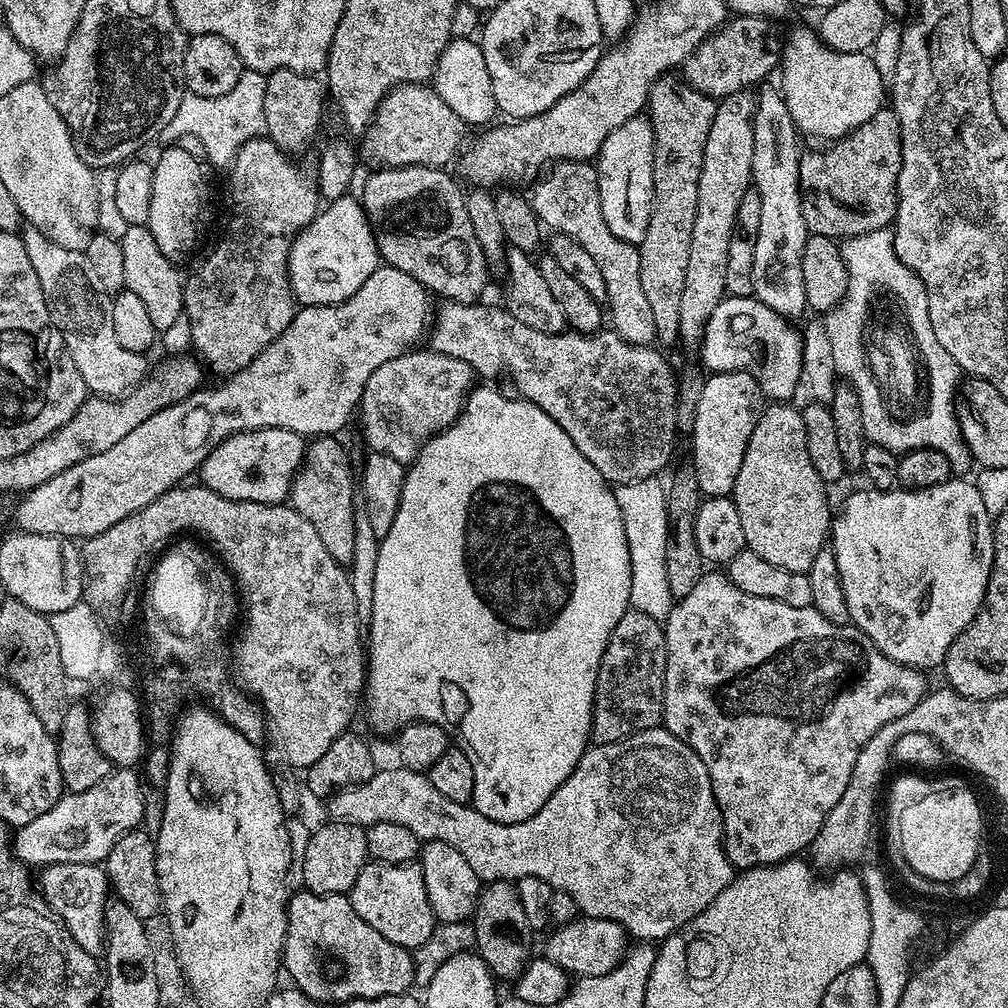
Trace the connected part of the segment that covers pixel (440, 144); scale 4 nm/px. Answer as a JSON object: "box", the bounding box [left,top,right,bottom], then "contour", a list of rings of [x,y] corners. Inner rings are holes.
{"box":[358,84,466,169],"contour":[[[397,84],[382,98],[376,107],[376,115],[372,117],[366,131],[364,141],[358,144],[358,156],[369,165],[369,169],[377,168],[405,168],[406,166],[426,166],[427,168],[444,168],[455,161],[465,147],[464,131],[466,125],[446,102],[436,93],[435,87],[423,84]]]}

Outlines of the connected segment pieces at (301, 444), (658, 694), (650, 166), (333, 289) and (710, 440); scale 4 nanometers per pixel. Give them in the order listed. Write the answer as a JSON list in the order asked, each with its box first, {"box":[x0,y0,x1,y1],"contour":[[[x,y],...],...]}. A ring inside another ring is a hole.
[{"box":[198,428,305,504],"contour":[[[281,428],[235,432],[216,445],[198,469],[199,483],[222,498],[259,504],[282,504],[289,499],[292,479],[304,463],[305,437]]]},{"box":[592,611,666,745],"contour":[[[628,611],[618,618],[618,626],[614,626],[614,634],[610,634],[606,650],[602,654],[602,662],[598,666],[598,678],[592,703],[593,745],[618,742],[624,736],[641,732],[647,728],[661,727],[664,719],[664,679],[666,678],[666,638],[664,625],[659,620],[650,618],[650,614]]]},{"box":[594,114,654,245],"contour":[[[641,114],[622,122],[618,130],[613,130],[610,138],[602,142],[600,155],[595,157],[594,167],[598,174],[598,194],[602,202],[602,218],[606,218],[606,226],[614,233],[614,238],[622,238],[622,242],[640,245],[646,238],[646,226],[650,226],[652,199],[654,198],[654,130],[647,115]]]},{"box":[288,194,378,306],"contour":[[[347,194],[331,201],[327,207],[325,212],[324,209],[317,211],[315,218],[296,235],[288,255],[288,278],[292,281],[292,294],[304,306],[346,302],[354,294],[358,294],[362,282],[366,282],[366,278],[370,278],[370,274],[378,267],[375,247],[368,246],[368,249],[364,249],[364,236],[365,240],[371,237],[372,227],[368,224],[368,215],[364,213],[364,205],[359,199]]]},{"box":[690,372,762,497],"contour":[[[713,372],[705,379],[702,390],[695,397],[698,414],[690,437],[692,461],[690,467],[705,497],[731,496],[734,478],[746,458],[746,442],[754,434],[754,426],[762,411],[762,393],[758,382],[749,372]]]}]

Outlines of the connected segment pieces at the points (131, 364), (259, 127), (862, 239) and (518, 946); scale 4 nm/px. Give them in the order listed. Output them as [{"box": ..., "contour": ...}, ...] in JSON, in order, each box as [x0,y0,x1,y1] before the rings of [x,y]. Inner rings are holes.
[{"box":[22,226,148,398],"contour":[[[28,226],[23,229],[22,239],[26,246],[26,255],[38,274],[38,286],[46,298],[50,318],[62,334],[82,382],[86,382],[89,393],[105,398],[119,398],[132,391],[145,379],[144,371],[148,364],[139,352],[126,350],[114,335],[114,318],[105,297],[94,286],[90,273],[86,270],[86,258],[78,250],[66,250],[58,242],[50,242],[42,230]]]},{"box":[165,69,267,163],"contour":[[[245,69],[237,85],[226,95],[218,98],[202,98],[201,95],[185,93],[179,102],[174,118],[165,128],[167,135],[192,136],[200,140],[207,159],[229,163],[248,140],[257,139],[265,128],[265,82],[267,77],[258,71]]]},{"box":[822,229,974,474],"contour":[[[893,229],[874,230],[870,234],[847,237],[840,244],[842,262],[846,262],[848,271],[848,289],[837,307],[823,313],[822,323],[830,338],[830,347],[834,354],[834,366],[837,377],[848,384],[858,396],[861,407],[862,430],[864,439],[869,444],[884,446],[886,450],[897,454],[933,448],[938,454],[946,454],[952,463],[952,471],[956,474],[968,474],[973,471],[974,461],[960,436],[960,424],[956,420],[958,403],[958,385],[962,380],[960,367],[942,350],[938,338],[934,338],[934,326],[930,326],[930,302],[926,298],[926,286],[922,286],[919,278],[896,257],[894,250]],[[876,288],[885,288],[890,295],[896,296],[900,308],[904,311],[906,327],[920,353],[924,371],[930,386],[932,412],[916,414],[911,418],[889,416],[888,407],[880,393],[880,387],[868,366],[868,348],[864,323],[868,320],[868,307],[872,304],[872,295]]]},{"box":[470,880,534,982],"contour":[[[493,880],[480,890],[476,910],[470,921],[476,935],[475,951],[492,971],[497,981],[514,982],[522,974],[529,960],[533,959],[532,936],[534,930],[526,922],[522,901],[518,898],[515,883],[510,880]]]}]

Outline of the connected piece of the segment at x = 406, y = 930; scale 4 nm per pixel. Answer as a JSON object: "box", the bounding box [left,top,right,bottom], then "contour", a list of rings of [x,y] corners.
{"box":[350,862,438,950],"contour":[[[369,862],[358,874],[350,893],[352,908],[382,938],[390,938],[403,948],[414,950],[430,938],[438,921],[430,910],[430,898],[426,898],[426,882],[422,878],[419,863],[377,864]]]}

